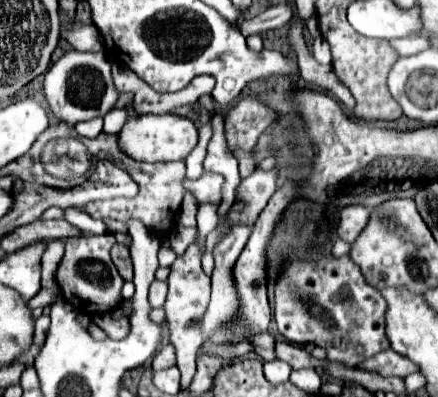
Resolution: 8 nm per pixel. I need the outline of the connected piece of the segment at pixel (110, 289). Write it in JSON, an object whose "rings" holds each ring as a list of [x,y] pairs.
{"rings":[[[111,232],[101,236],[83,236],[83,238],[67,238],[65,240],[65,256],[57,268],[57,284],[67,302],[75,308],[97,312],[111,312],[121,306],[121,286],[123,278],[119,276],[113,260],[111,248],[115,244],[115,236]]]}

